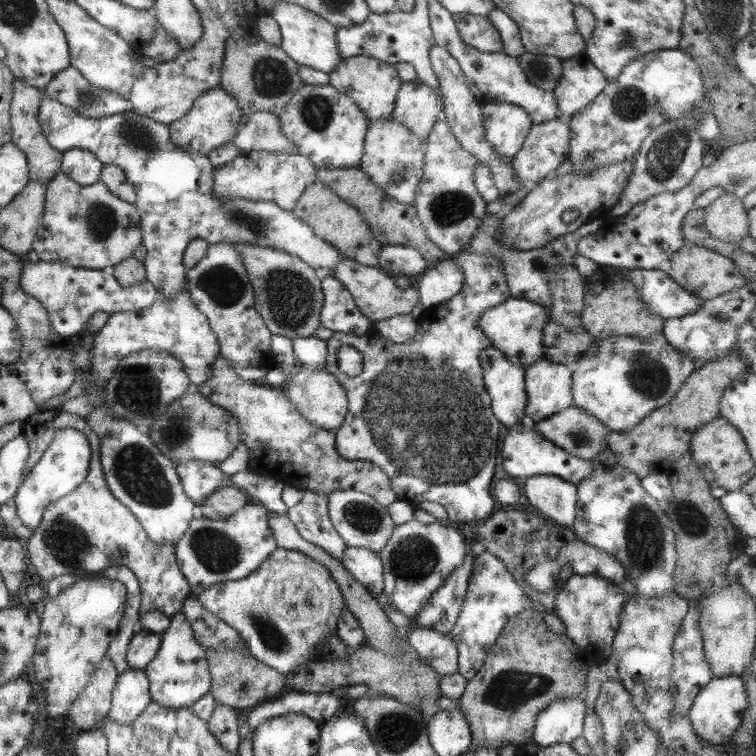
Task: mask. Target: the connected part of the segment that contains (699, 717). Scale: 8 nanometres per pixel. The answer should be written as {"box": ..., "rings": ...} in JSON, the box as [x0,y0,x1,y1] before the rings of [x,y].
{"box":[688,676,748,745],"rings":[[[740,676],[713,678],[696,696],[688,715],[699,737],[708,740],[713,745],[725,745],[731,741],[735,732],[740,728],[748,703],[744,680]]]}

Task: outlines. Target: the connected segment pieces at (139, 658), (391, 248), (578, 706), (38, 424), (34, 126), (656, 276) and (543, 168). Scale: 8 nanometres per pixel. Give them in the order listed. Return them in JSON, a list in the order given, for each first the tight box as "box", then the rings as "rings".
[{"box":[126,631,161,669],"rings":[[[152,631],[136,632],[130,639],[126,660],[130,669],[142,669],[154,660],[161,643],[161,633]]]},{"box":[378,244,428,280],"rings":[[[382,244],[378,267],[389,275],[408,276],[413,280],[428,269],[426,260],[416,249],[386,244]]]},{"box":[532,695,589,746],"rings":[[[584,695],[550,701],[537,714],[532,746],[572,744],[576,738],[583,736],[588,709],[589,704],[584,700]]]},{"box":[21,408,191,618],"rings":[[[56,408],[47,409],[46,411],[39,410],[24,422],[21,434],[28,441],[30,454],[24,467],[23,478],[26,473],[30,472],[31,466],[44,454],[47,447],[53,443],[55,432],[59,430],[60,426],[71,426],[78,432],[85,434],[90,449],[89,469],[86,478],[70,494],[64,495],[47,506],[41,523],[33,529],[32,536],[24,545],[27,557],[30,557],[29,563],[34,566],[38,576],[45,582],[63,575],[71,575],[73,578],[79,579],[86,572],[92,572],[96,576],[100,576],[103,570],[114,566],[122,566],[130,569],[138,579],[141,595],[140,616],[158,610],[158,613],[164,614],[167,618],[172,618],[176,612],[182,612],[184,601],[191,593],[190,585],[187,584],[186,578],[178,567],[176,548],[174,546],[160,548],[155,542],[152,542],[147,537],[146,531],[138,522],[138,519],[130,512],[130,509],[117,498],[114,498],[114,495],[108,490],[100,462],[100,439],[93,430],[90,430],[85,417]]]},{"box":[12,79,63,182],"rings":[[[14,79],[13,84],[13,102],[12,102],[12,142],[22,150],[27,158],[29,168],[29,177],[32,182],[49,181],[56,173],[60,171],[63,153],[56,151],[44,135],[42,135],[39,108],[42,104],[42,90],[36,89]]]},{"box":[627,266,704,319],"rings":[[[664,266],[652,270],[630,269],[627,278],[636,286],[641,301],[664,319],[690,314],[704,302],[670,278]]]},{"box":[511,117,570,199],"rings":[[[556,117],[543,123],[533,123],[522,149],[511,160],[515,178],[521,186],[517,190],[518,199],[526,196],[543,178],[554,174],[558,166],[569,158],[570,151],[570,118]]]}]

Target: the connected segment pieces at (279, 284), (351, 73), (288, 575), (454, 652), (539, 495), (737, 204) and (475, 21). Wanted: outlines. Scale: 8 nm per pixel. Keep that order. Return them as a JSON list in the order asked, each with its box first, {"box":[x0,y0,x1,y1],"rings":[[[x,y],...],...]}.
[{"box":[237,243,324,339],"rings":[[[256,243],[237,244],[242,264],[253,286],[255,309],[273,335],[290,339],[312,336],[321,325],[319,314],[324,293],[315,270],[300,257]]]},{"box":[328,55,403,122],"rings":[[[364,55],[353,56],[340,61],[335,70],[329,73],[328,78],[330,78],[329,85],[340,94],[346,94],[369,122],[392,119],[398,90],[403,84],[394,65]]]},{"box":[197,548,345,675],"rings":[[[277,548],[247,578],[214,584],[198,595],[197,599],[208,613],[239,633],[256,660],[284,675],[292,672],[300,663],[310,661],[311,656],[319,651],[316,646],[325,646],[323,640],[338,632],[338,620],[345,605],[343,598],[338,584],[326,567],[301,552]]]},{"box":[406,626,458,676],"rings":[[[415,626],[406,636],[409,646],[439,676],[457,672],[458,649],[455,642],[446,634]]]},{"box":[521,476,577,528],"rings":[[[533,476],[521,484],[524,504],[553,520],[572,528],[577,517],[577,485],[555,476]]]},{"box":[704,193,750,244],"rings":[[[730,193],[721,195],[704,209],[704,224],[714,238],[728,244],[742,242],[750,230],[742,199]]]},{"box":[453,13,504,53],"rings":[[[456,13],[453,17],[462,40],[472,48],[481,53],[503,50],[504,45],[500,33],[487,16]]]}]

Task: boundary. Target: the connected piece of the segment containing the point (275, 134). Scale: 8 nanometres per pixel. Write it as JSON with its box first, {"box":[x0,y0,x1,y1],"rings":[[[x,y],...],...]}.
{"box":[232,112,299,154],"rings":[[[270,112],[243,114],[232,144],[246,154],[250,151],[299,152],[282,134],[279,118]]]}

